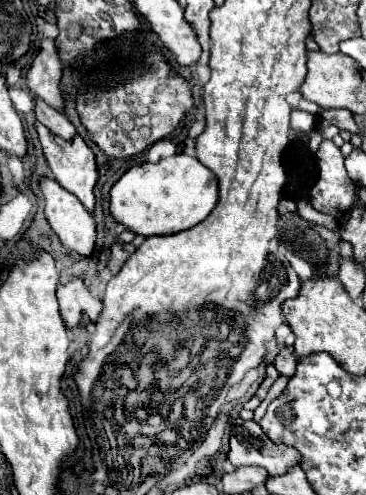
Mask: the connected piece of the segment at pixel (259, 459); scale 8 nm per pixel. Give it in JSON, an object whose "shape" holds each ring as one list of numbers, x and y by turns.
{"shape":[[238,417,232,423,228,461,234,467,260,465,270,475,282,475,282,471,298,463,298,453,292,447,272,443,258,423]]}

